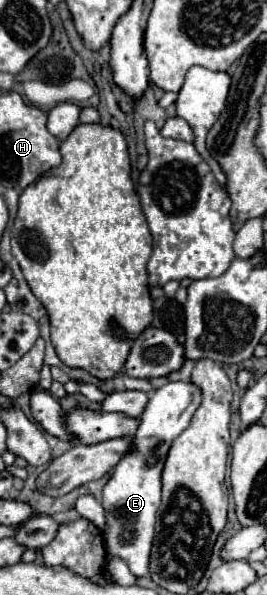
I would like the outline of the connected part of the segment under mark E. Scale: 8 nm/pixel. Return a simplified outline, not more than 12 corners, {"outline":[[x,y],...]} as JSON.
{"outline":[[191,382],[153,392],[103,488],[105,550],[149,576],[161,472],[201,404]]}

